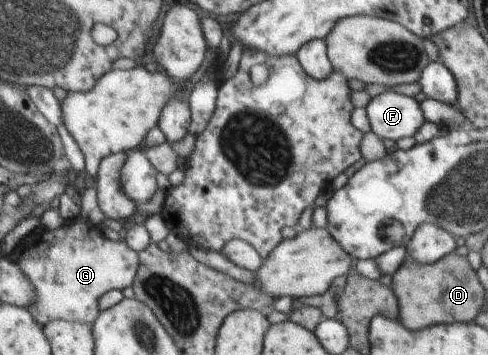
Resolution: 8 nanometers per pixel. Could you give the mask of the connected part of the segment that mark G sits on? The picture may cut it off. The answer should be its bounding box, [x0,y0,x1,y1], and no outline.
[17,218,138,326]

